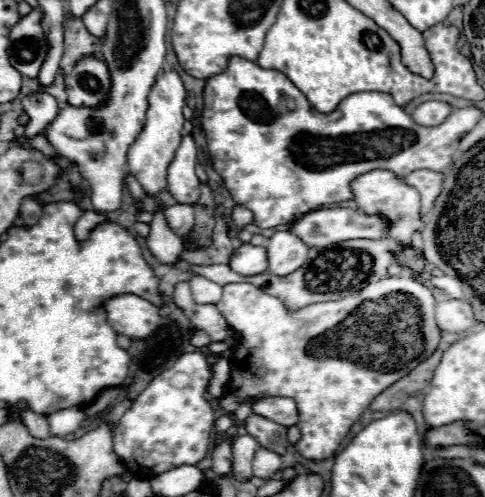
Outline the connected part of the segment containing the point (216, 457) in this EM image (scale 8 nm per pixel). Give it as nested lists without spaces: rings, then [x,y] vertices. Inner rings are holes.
[[[222,437],[218,445],[212,449],[212,469],[218,475],[226,475],[232,471],[232,439]]]

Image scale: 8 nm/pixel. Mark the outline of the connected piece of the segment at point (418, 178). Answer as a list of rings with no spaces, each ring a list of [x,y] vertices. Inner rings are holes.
[[[432,169],[414,171],[414,187],[418,189],[420,199],[422,199],[422,207],[420,207],[422,215],[426,215],[432,209],[436,197],[442,191],[442,181],[444,181],[444,175],[436,173]]]

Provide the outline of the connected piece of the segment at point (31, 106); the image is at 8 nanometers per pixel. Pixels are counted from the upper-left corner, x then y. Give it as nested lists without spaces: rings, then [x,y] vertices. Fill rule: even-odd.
[[[36,91],[22,97],[22,107],[30,115],[30,123],[26,125],[24,139],[34,139],[44,131],[44,127],[56,117],[58,101],[48,91]]]

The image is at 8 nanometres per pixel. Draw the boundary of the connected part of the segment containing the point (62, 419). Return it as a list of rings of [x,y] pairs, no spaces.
[[[72,407],[72,409],[60,409],[60,411],[52,413],[52,415],[48,415],[48,421],[50,421],[50,425],[60,427],[56,431],[58,431],[58,435],[64,437],[68,433],[76,433],[76,429],[82,425],[84,417],[86,415],[84,415],[84,411],[80,407]]]

